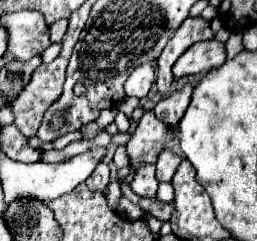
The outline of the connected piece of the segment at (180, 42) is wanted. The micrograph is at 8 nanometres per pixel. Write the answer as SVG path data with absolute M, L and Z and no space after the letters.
M195 17L195 19L185 19L183 25L179 27L179 31L169 39L167 47L163 49L161 57L157 59L157 87L159 91L167 91L171 81L173 81L173 73L171 67L175 63L175 59L179 59L193 43L197 41L209 41L213 39L213 31L209 27L209 21Z

